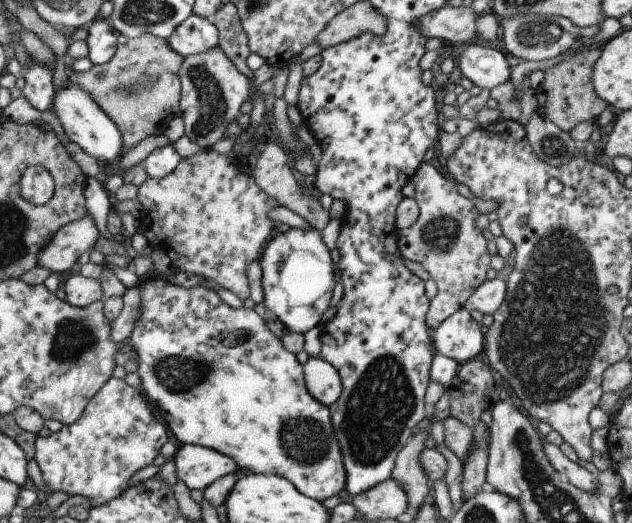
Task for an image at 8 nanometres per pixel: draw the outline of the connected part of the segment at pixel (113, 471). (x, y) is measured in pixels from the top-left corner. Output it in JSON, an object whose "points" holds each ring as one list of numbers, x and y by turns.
{"points":[[110,377,91,397,73,424,63,425,58,432,47,437,35,436,33,460,41,472,45,493,65,492,69,496,77,494,89,498,91,507,99,506,122,494,129,484,129,478,155,460,161,446,167,442,167,435,165,423,156,413,153,414,153,408,143,393,125,384,123,379]]}

